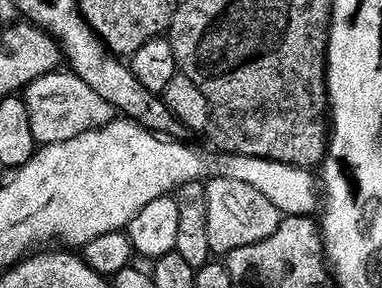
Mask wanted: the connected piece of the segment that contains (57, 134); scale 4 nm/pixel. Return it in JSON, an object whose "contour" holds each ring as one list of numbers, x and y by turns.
{"contour":[[70,71,47,73,37,81,32,81,23,90,22,100,30,115,34,139,41,146,78,139,78,135,101,129,118,117,116,109,110,107,106,99,101,99,91,87,86,87,86,83,82,83,82,79,78,79]]}

